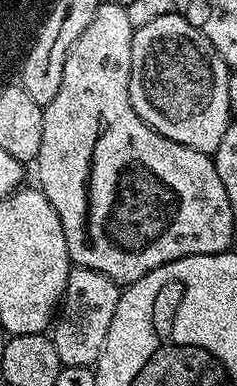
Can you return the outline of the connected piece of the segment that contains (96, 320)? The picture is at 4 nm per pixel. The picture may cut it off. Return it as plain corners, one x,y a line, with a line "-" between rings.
83,266
71,269
62,293
60,320
52,326
52,339
62,366
93,367
97,363
108,340
108,328
112,328
112,316
116,316
119,293
118,283
108,276

